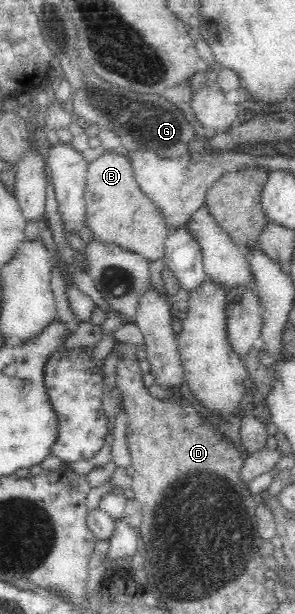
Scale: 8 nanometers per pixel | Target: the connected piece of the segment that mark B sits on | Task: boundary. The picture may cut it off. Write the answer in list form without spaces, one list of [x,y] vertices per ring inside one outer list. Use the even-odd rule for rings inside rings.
[[[120,150],[105,151],[89,162],[83,198],[85,224],[96,239],[138,253],[148,261],[162,259],[169,228],[162,210],[138,187],[127,154]]]

